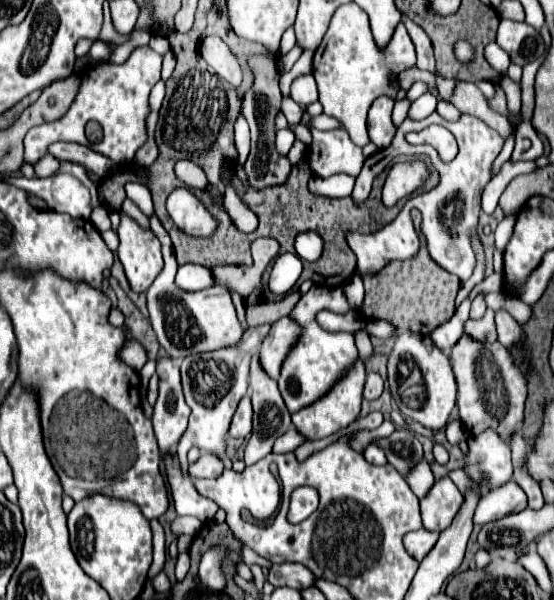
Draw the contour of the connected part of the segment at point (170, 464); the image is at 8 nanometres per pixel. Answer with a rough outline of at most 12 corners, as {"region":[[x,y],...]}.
{"region":[[163,453],[177,515],[211,521],[217,503],[195,489],[173,453]]}

